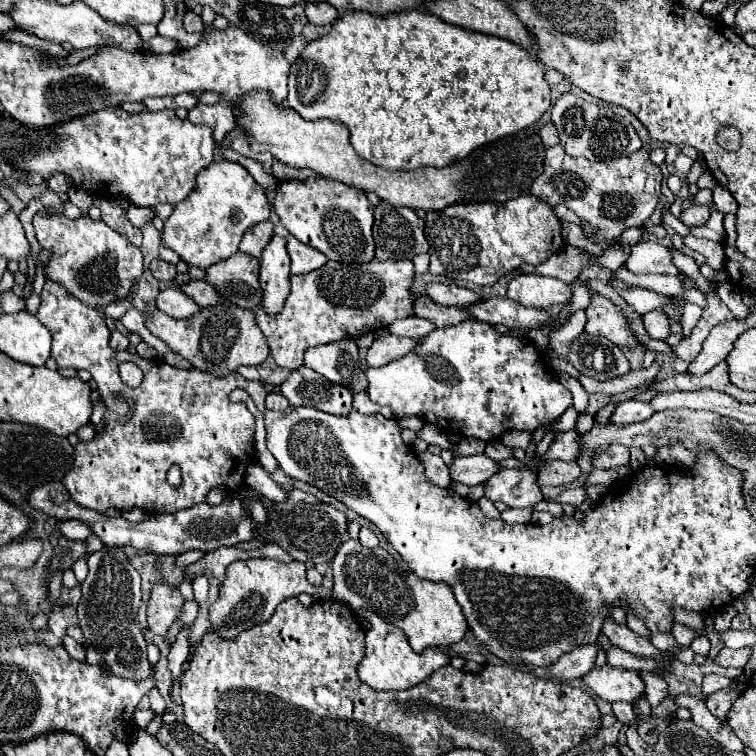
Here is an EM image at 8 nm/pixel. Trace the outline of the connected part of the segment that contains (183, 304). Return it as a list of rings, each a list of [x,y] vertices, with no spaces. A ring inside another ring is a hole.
[[[179,289],[159,291],[155,299],[155,307],[175,319],[185,319],[199,311],[199,307],[191,299],[187,299],[187,295],[183,295]]]

